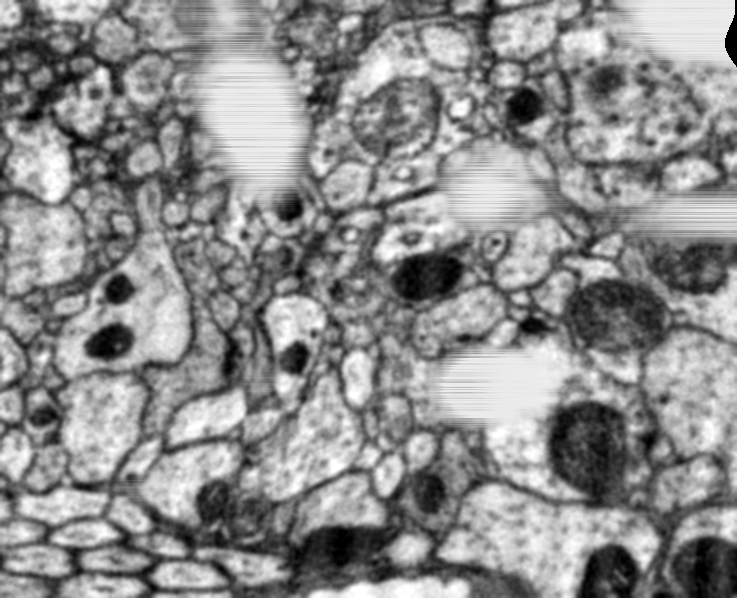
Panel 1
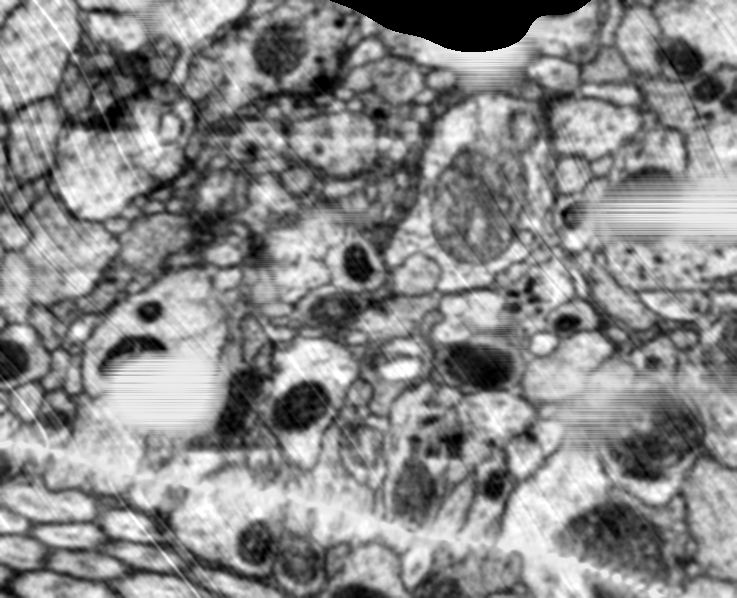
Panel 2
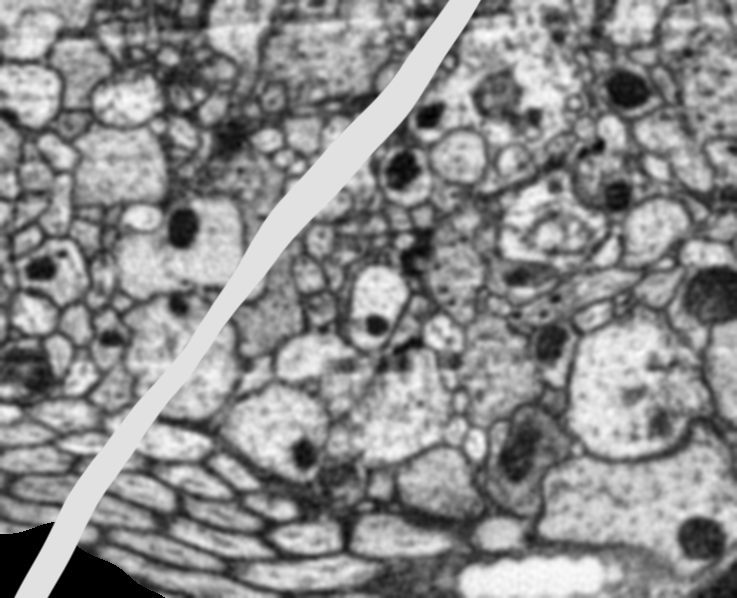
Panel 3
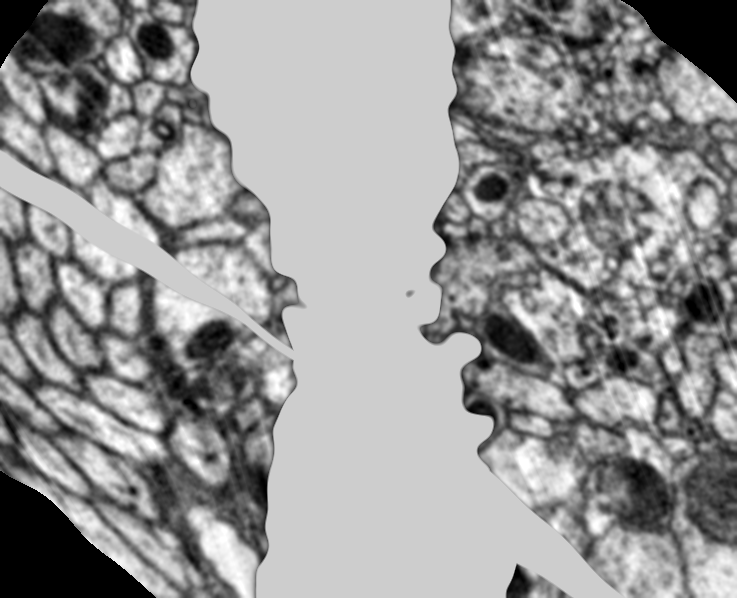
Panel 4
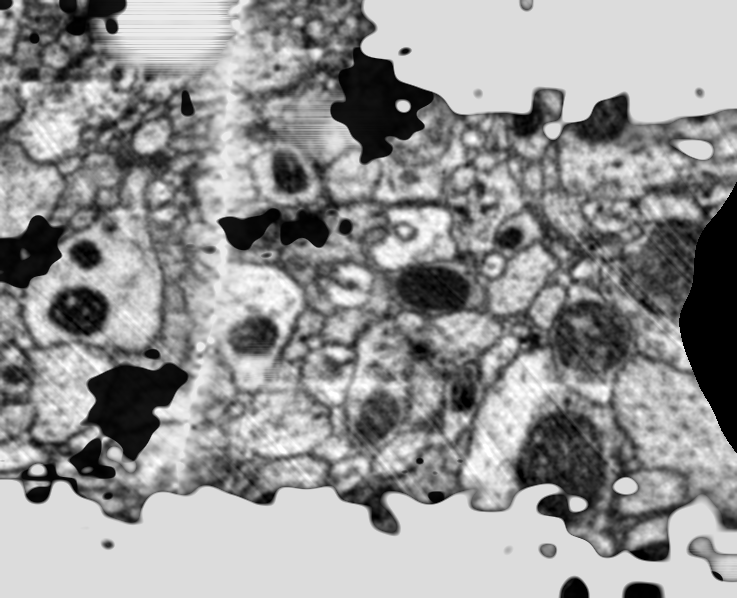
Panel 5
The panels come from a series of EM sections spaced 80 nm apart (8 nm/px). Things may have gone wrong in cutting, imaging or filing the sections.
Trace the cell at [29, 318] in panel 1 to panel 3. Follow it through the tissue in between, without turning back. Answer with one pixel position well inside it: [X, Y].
[88, 233]

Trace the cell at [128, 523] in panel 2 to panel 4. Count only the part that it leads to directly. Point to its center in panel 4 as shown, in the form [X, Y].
[127, 306]

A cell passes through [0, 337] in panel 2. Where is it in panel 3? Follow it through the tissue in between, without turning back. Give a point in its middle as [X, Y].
[60, 268]

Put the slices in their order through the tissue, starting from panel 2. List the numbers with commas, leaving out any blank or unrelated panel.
2, 5, 1, 4, 3

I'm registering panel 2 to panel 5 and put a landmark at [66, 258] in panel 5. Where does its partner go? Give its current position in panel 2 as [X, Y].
[127, 319]

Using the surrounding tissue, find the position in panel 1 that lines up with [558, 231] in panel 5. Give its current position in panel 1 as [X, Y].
[570, 206]

